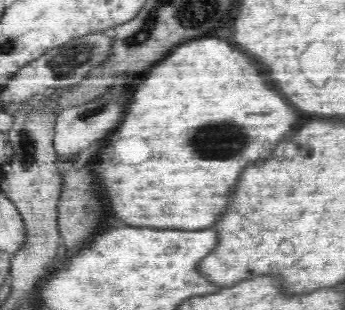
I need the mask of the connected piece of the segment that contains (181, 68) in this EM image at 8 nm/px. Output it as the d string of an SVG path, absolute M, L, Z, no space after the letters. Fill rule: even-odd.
M204 37L180 47L156 67L140 85L122 127L108 137L110 147L96 163L102 173L116 215L128 225L146 227L176 227L202 229L212 227L228 213L236 187L246 167L264 161L272 151L292 137L294 125L300 123L300 113L290 105L280 89L270 89L264 83L260 69L252 63L254 57L234 47L224 37Z

